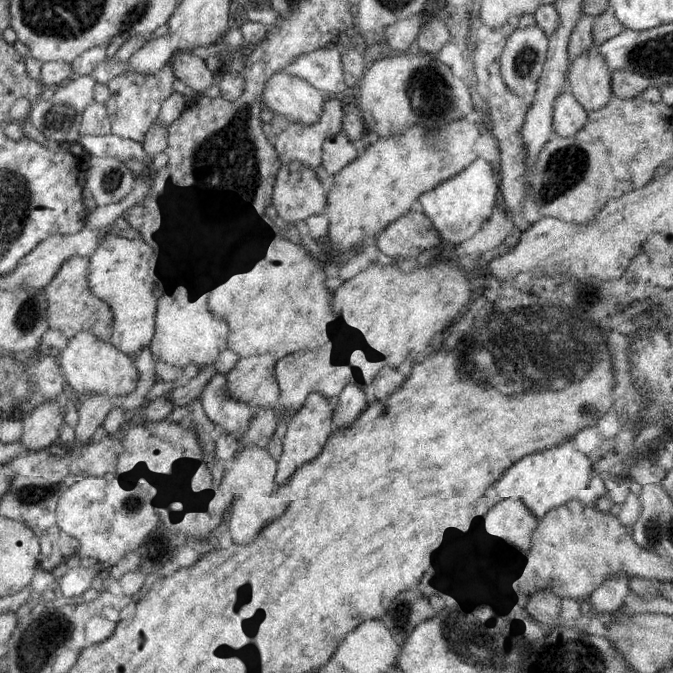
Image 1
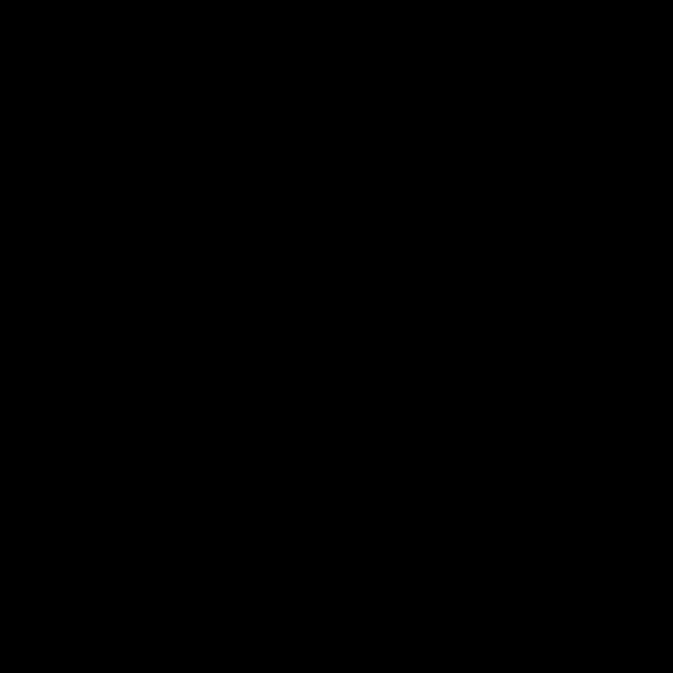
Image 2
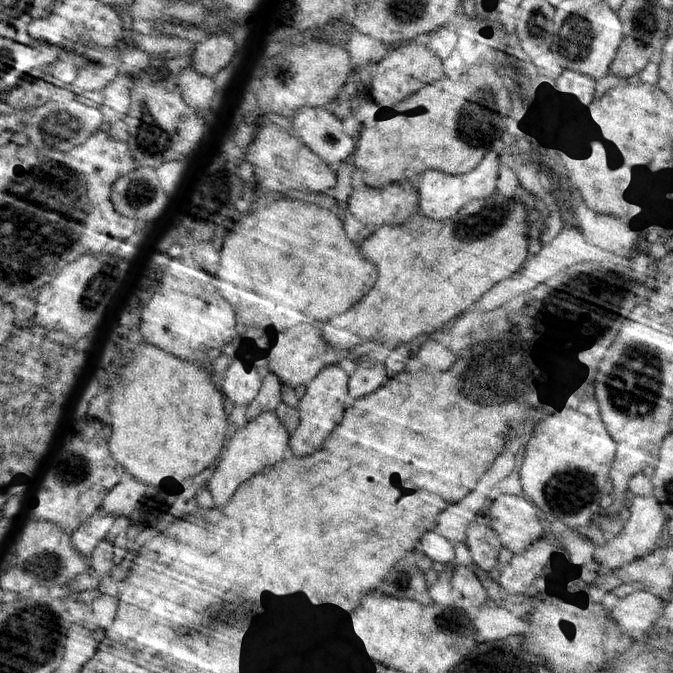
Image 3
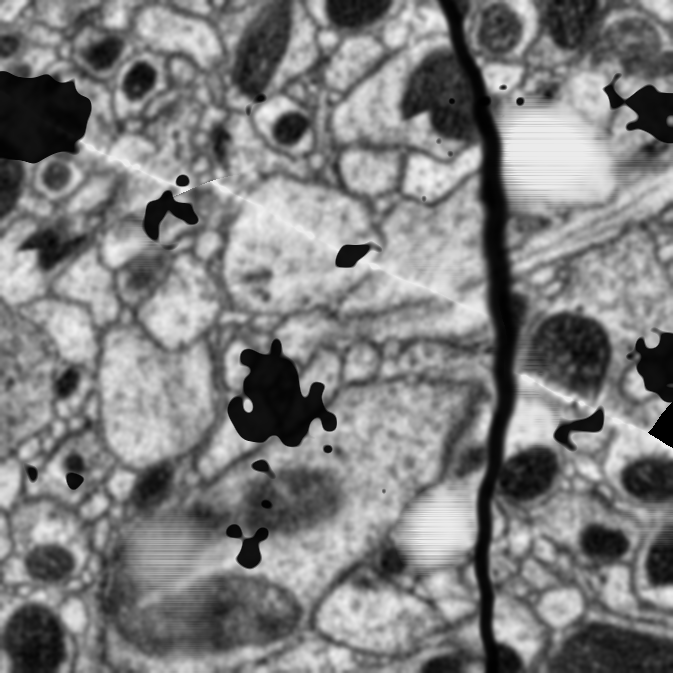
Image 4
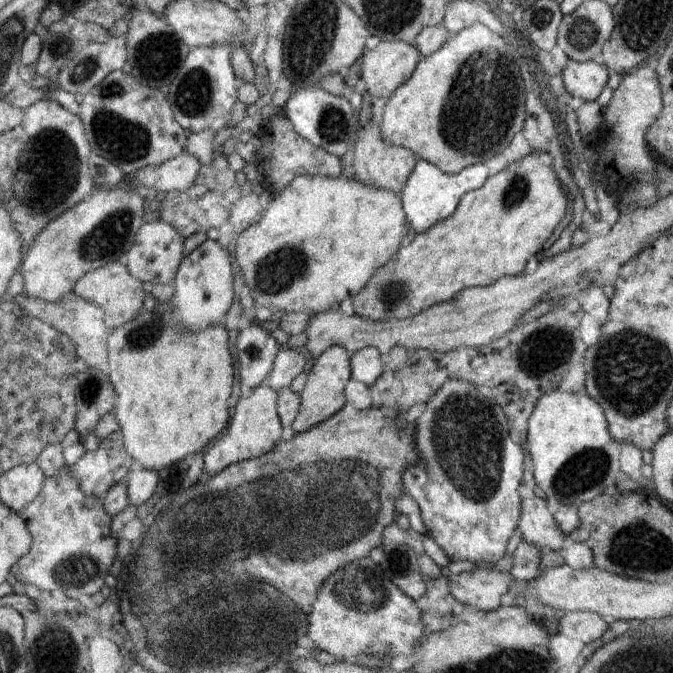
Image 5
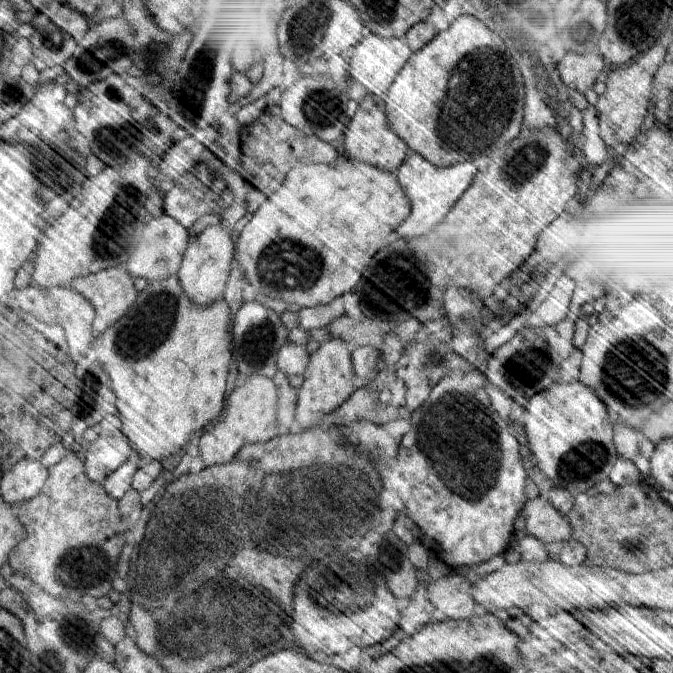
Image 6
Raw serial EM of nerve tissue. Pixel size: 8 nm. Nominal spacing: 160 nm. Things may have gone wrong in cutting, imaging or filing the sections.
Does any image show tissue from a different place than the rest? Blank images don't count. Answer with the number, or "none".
none

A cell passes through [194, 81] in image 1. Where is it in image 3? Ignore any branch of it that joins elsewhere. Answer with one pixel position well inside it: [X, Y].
[211, 57]

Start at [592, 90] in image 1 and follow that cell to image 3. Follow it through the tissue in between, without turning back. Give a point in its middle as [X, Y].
[587, 31]

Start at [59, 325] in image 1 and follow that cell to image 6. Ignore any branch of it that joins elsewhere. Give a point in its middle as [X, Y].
[112, 292]

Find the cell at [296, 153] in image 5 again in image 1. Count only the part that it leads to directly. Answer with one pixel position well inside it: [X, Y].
[299, 194]

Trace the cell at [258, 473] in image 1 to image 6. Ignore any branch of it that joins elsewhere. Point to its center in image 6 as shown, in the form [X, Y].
[250, 418]

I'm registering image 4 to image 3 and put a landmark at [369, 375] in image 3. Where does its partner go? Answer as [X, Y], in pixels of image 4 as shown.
[365, 368]

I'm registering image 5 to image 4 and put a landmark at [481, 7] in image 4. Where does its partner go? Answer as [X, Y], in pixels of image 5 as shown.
[567, 14]

